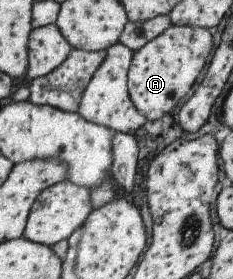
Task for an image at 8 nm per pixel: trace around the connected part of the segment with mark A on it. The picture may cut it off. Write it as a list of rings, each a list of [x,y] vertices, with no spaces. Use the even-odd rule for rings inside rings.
[[[171,24],[164,33],[133,53],[127,89],[133,105],[147,120],[160,119],[176,108],[204,69],[212,47],[213,30]]]

